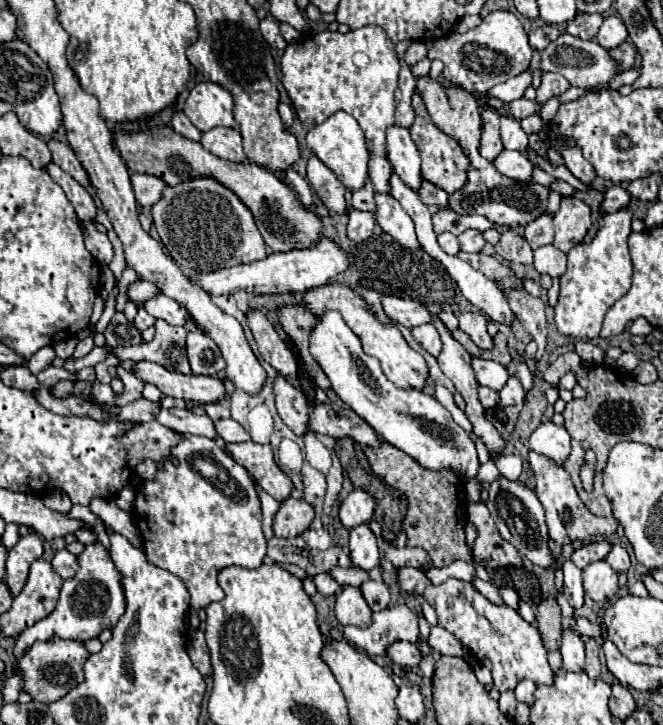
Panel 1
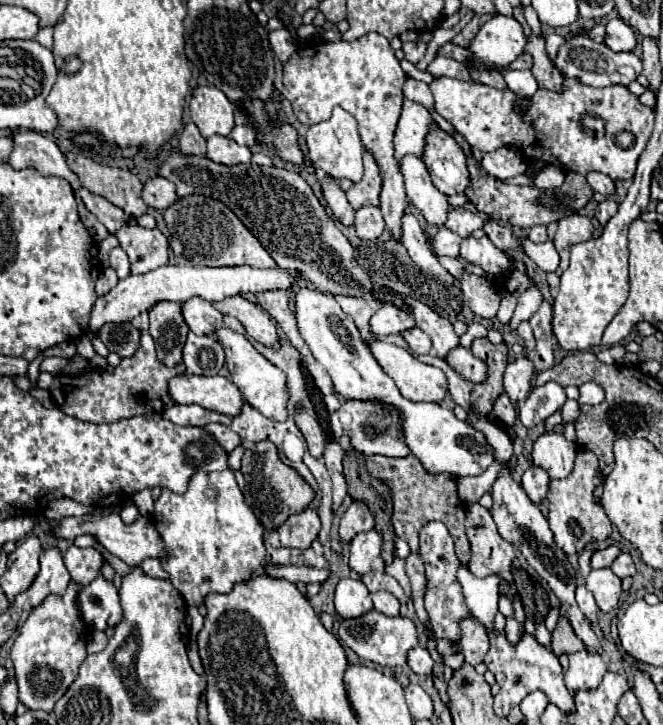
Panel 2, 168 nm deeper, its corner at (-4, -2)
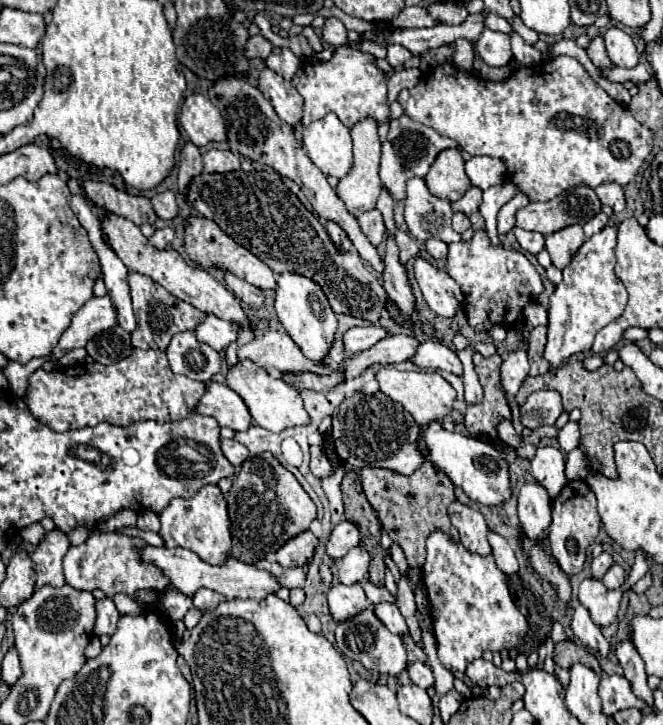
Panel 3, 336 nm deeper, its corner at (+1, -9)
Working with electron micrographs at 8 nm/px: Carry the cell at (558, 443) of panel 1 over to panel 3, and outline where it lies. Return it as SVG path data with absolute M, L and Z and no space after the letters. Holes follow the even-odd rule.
M539 447L531 461L531 475L547 489L549 497L555 499L567 483L563 453L555 447Z

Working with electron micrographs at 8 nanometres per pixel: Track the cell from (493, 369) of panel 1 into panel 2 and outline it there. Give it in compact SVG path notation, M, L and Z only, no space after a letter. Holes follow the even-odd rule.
M458 346L450 352L448 356L448 364L462 374L466 380L470 380L472 384L482 384L488 378L488 366L486 362L482 362L480 358L476 358L470 350Z

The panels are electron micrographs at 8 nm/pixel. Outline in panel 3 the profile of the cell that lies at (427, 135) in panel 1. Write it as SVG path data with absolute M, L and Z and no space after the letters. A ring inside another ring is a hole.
M457 149L441 151L431 165L425 183L429 191L445 201L457 201L465 195L471 181L465 175L465 161Z

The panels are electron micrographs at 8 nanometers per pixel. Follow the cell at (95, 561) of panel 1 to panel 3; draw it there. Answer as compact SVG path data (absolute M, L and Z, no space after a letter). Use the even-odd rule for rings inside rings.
M111 599L97 601L97 621L95 621L95 635L113 635L119 621L119 611Z

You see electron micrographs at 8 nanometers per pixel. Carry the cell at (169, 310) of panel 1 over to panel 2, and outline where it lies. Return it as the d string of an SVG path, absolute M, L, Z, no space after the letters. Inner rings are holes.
M190 298L182 302L182 316L194 334L212 334L222 324L222 314L204 298Z

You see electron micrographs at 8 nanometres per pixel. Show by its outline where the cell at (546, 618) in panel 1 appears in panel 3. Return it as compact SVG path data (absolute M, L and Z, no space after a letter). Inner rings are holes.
M561 641L555 645L555 663L563 669L573 667L575 663L591 665L591 655L587 661L587 651L583 651L583 647L577 647L573 641Z

